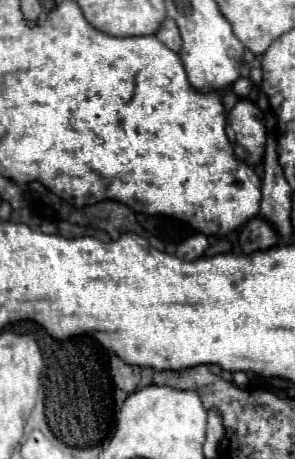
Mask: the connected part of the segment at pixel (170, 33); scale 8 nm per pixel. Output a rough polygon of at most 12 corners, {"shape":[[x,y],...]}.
{"shape":[[171,17],[155,33],[171,51],[181,49],[179,27]]}

